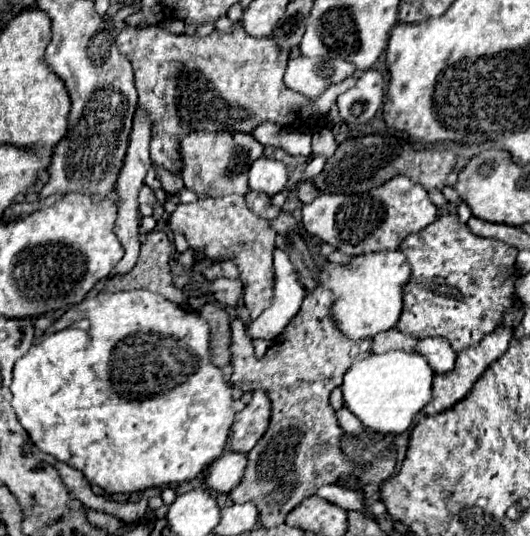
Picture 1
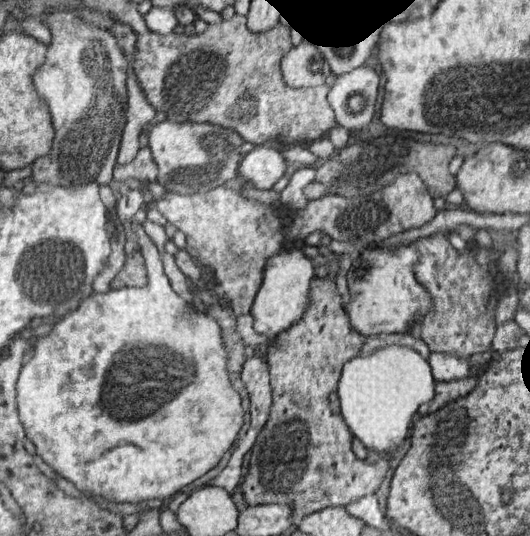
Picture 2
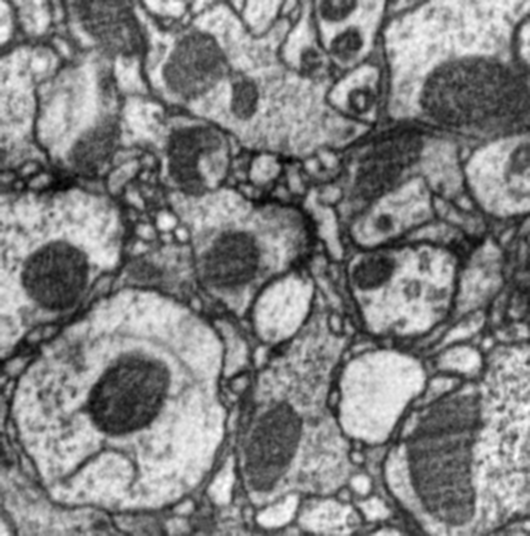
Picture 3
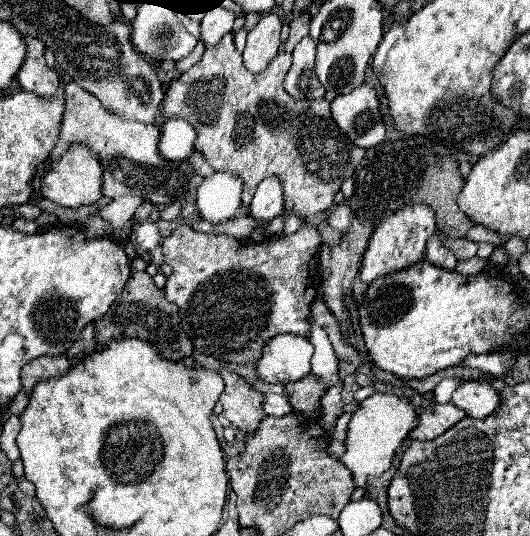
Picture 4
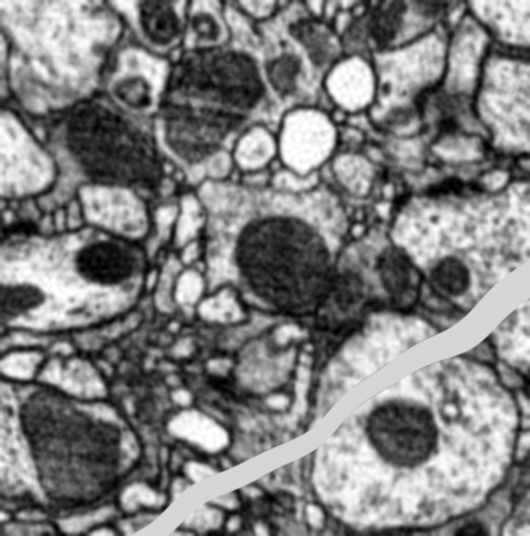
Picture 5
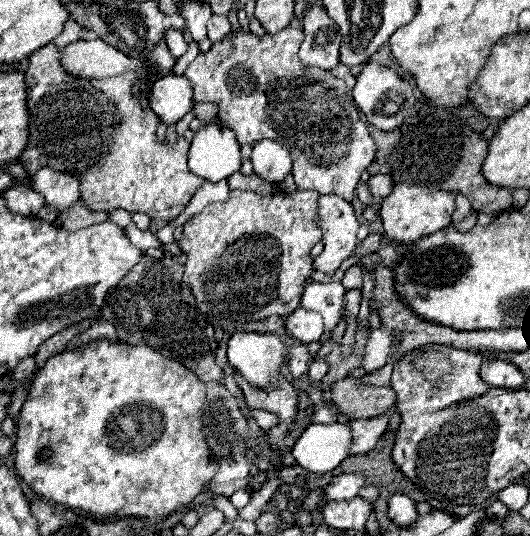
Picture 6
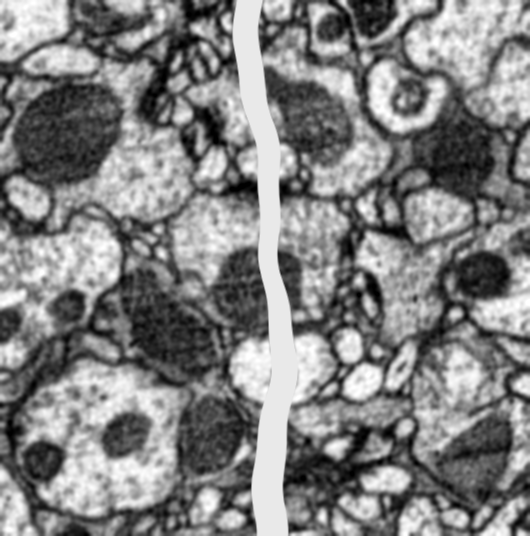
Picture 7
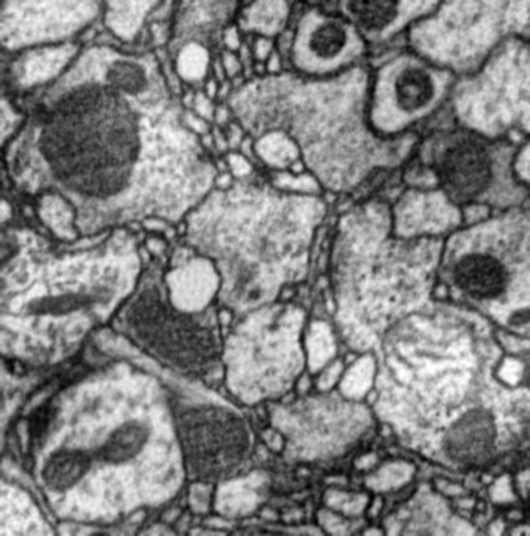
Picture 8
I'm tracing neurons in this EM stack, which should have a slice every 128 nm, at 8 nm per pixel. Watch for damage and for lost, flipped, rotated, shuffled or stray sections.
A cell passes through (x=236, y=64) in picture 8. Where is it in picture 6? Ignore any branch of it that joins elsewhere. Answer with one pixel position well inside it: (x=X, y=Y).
(x=218, y=28)

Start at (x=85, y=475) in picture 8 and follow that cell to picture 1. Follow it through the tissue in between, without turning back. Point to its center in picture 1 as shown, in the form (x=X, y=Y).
(x=142, y=381)

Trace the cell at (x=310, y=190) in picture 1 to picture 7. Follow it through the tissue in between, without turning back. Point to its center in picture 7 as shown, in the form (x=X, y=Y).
(x=419, y=176)

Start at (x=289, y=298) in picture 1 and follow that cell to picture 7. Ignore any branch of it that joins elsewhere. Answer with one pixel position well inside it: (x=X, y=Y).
(x=350, y=345)

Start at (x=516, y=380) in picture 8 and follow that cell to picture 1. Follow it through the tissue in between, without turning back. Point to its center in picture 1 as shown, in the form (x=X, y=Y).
(x=443, y=357)

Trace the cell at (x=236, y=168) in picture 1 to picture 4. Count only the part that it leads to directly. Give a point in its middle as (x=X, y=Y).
(x=126, y=148)

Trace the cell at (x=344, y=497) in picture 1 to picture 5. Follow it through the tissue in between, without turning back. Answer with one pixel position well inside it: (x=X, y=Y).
(x=137, y=496)

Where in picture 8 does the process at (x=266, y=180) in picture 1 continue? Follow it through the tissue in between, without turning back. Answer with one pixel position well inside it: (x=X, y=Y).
(x=274, y=148)

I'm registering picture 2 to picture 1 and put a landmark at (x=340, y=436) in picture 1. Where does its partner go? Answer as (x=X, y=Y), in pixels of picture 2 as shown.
(x=347, y=447)

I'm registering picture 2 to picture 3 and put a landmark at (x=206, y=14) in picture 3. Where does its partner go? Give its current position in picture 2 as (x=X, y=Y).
(x=217, y=19)

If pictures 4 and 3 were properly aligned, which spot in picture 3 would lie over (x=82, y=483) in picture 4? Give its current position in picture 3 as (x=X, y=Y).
(x=73, y=447)

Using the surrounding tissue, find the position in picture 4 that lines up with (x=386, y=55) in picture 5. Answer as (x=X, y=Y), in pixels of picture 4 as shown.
(x=137, y=107)

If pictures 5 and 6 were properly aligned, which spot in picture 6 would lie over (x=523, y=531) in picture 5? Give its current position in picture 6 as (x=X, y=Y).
(x=7, y=526)

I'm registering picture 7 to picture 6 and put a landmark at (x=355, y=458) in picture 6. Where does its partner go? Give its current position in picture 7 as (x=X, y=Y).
(x=371, y=457)

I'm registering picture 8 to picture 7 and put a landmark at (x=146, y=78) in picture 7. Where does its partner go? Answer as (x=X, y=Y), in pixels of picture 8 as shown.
(x=146, y=79)

